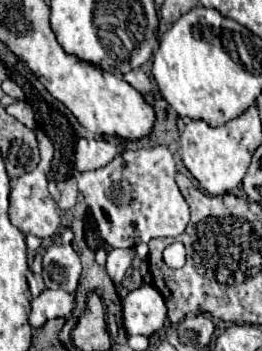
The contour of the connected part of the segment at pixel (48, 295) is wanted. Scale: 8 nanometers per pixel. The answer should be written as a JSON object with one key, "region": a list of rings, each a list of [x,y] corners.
{"region":[[[43,290],[37,298],[31,300],[31,326],[39,328],[51,318],[69,316],[75,306],[75,294],[67,294],[67,290]]]}

